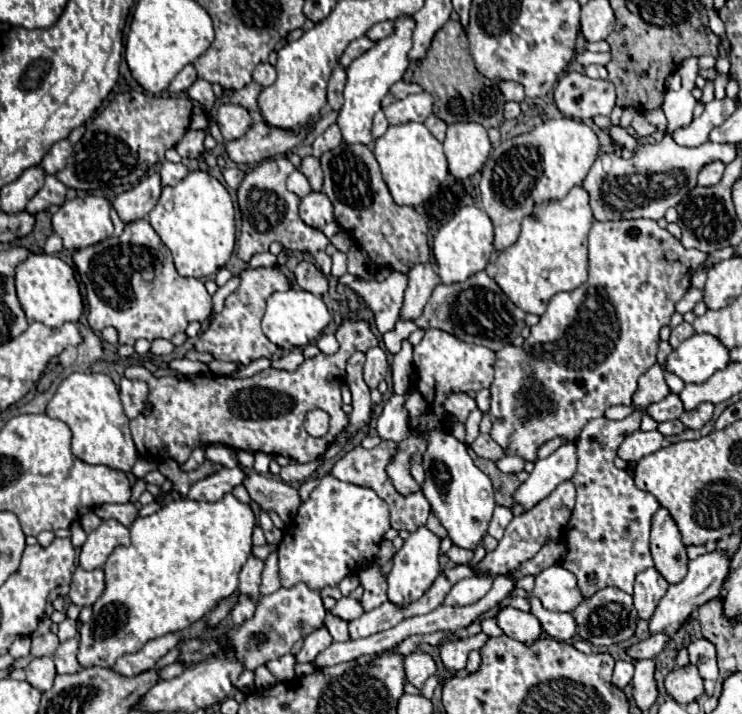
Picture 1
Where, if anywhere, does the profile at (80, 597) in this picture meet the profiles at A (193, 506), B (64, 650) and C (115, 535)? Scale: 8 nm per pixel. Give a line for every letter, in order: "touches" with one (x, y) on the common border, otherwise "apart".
A: touches (104, 587)
B: apart
C: touches (89, 570)

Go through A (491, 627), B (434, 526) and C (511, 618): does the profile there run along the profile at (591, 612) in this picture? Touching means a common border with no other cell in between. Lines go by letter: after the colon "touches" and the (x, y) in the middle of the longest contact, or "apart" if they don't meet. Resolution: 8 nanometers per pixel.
A: apart
B: apart
C: apart

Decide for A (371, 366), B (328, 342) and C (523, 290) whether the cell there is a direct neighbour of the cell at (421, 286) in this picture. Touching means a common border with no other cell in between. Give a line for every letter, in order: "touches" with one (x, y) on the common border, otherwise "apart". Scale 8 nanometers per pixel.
A: apart
B: apart
C: apart

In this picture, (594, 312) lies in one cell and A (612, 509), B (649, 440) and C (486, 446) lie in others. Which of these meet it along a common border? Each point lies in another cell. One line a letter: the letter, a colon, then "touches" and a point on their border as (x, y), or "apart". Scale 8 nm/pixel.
A: touches (637, 382)
B: apart
C: touches (497, 443)

